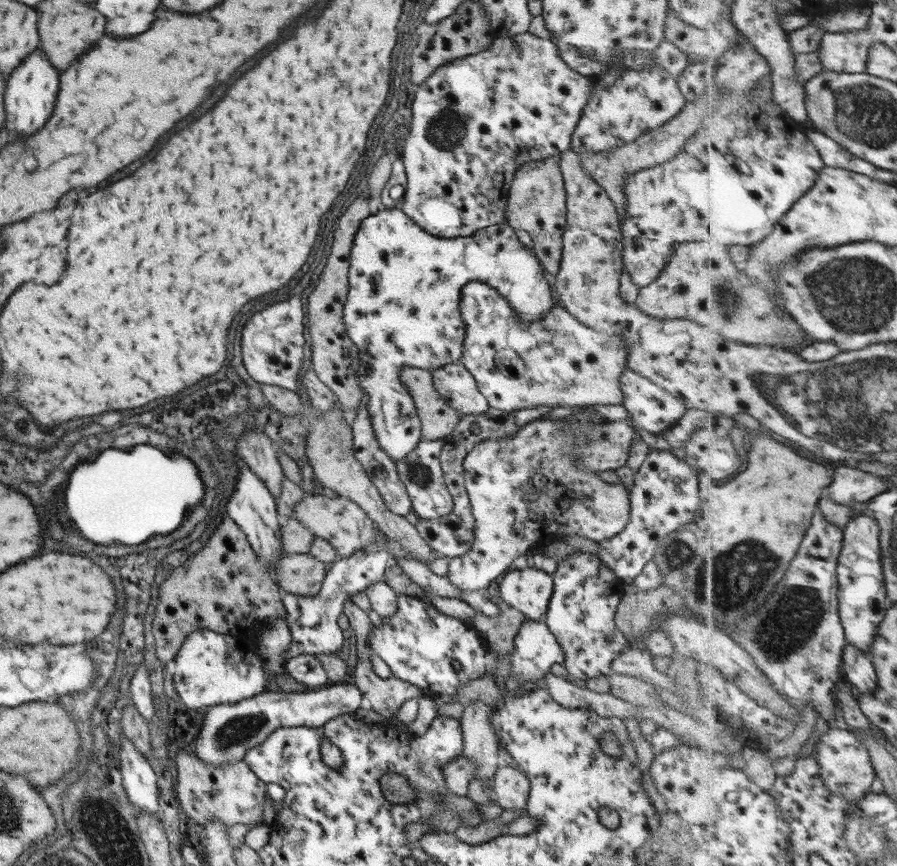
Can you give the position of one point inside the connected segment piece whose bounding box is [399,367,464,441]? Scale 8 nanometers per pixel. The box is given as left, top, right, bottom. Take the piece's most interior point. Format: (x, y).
(438, 418)

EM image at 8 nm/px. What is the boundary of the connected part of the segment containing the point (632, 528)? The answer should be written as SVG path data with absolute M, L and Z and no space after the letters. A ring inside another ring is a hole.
M651 450L646 460L637 468L634 485L629 490L631 512L627 527L612 539L599 543L601 550L596 556L599 556L618 578L626 584L631 584L644 566L652 561L662 537L698 518L703 507L698 478L699 474L682 460L679 453Z

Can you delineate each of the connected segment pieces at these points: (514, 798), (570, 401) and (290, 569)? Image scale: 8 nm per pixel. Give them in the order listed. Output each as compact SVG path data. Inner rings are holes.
M504 766L492 778L494 803L503 810L524 810L530 792L531 782L522 771Z
M478 281L462 287L460 317L466 325L466 336L458 362L475 378L490 407L510 412L540 405L622 405L619 380L630 350L624 336L588 328L557 303L542 320L522 322L496 288ZM504 348L515 350L524 364L516 366L510 358L498 358L498 352Z
M311 554L286 555L274 568L274 577L282 591L315 597L320 592L329 565Z

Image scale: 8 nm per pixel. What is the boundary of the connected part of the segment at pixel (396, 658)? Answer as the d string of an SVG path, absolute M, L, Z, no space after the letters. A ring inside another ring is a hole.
M397 595L397 614L383 619L380 627L374 627L366 641L390 667L392 676L418 686L426 697L440 694L455 695L464 684L488 674L496 676L498 653L480 637L481 634L469 622L441 614L425 598ZM452 660L458 660L460 670L454 670Z

